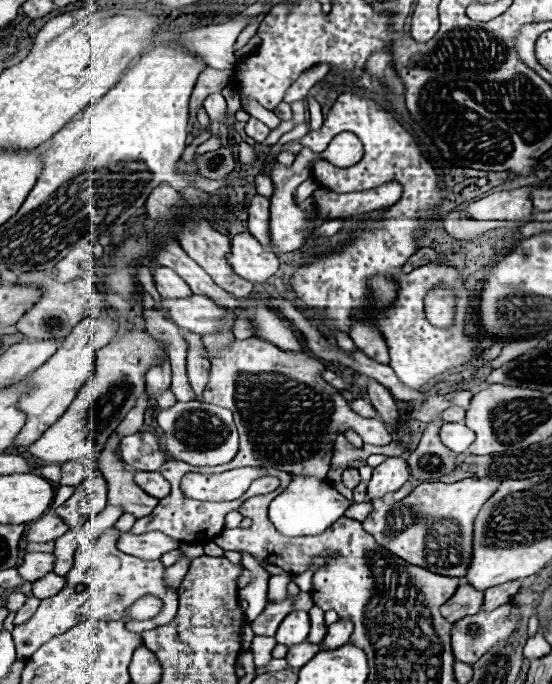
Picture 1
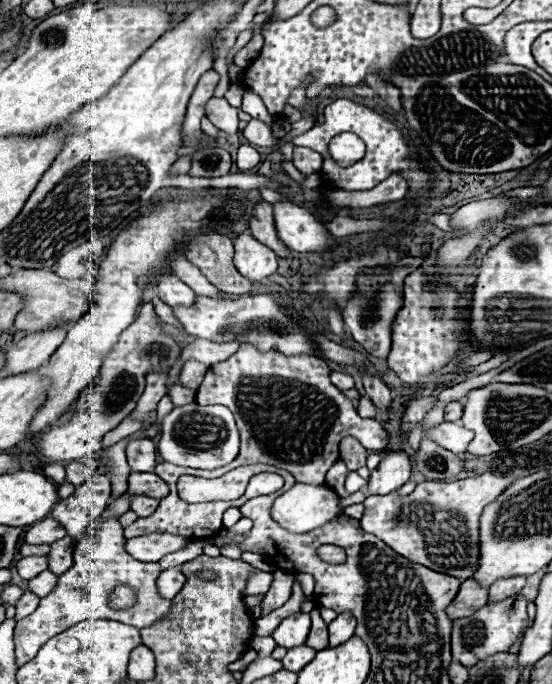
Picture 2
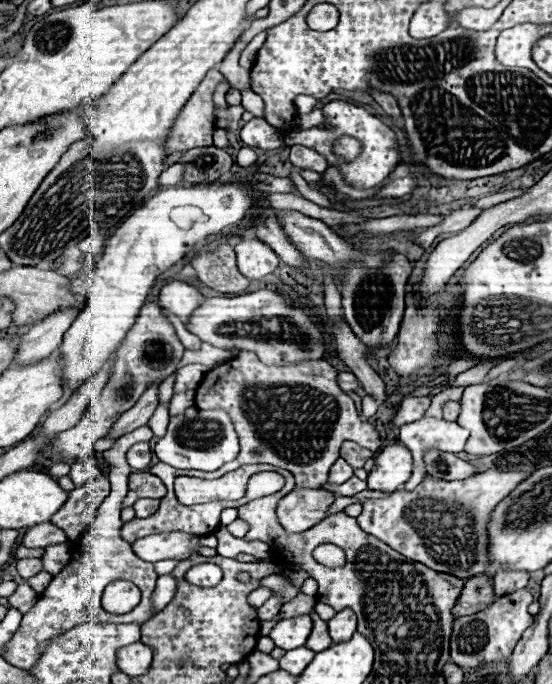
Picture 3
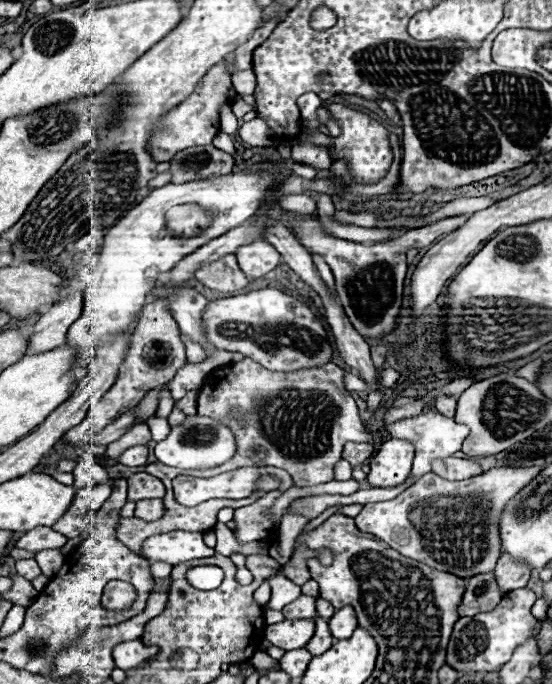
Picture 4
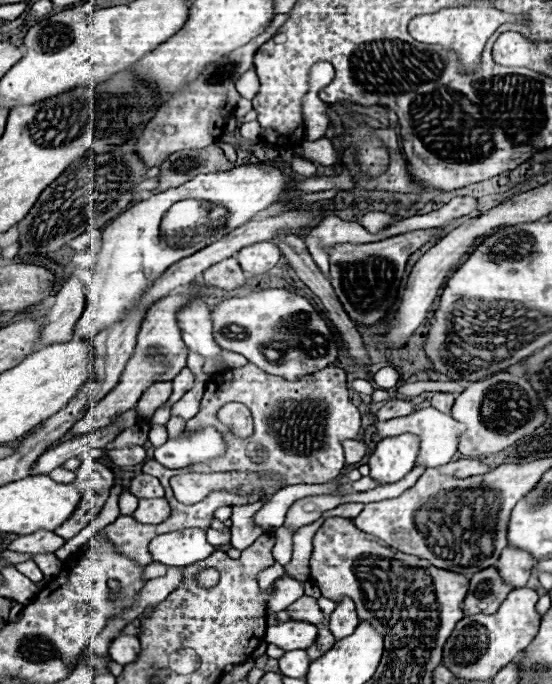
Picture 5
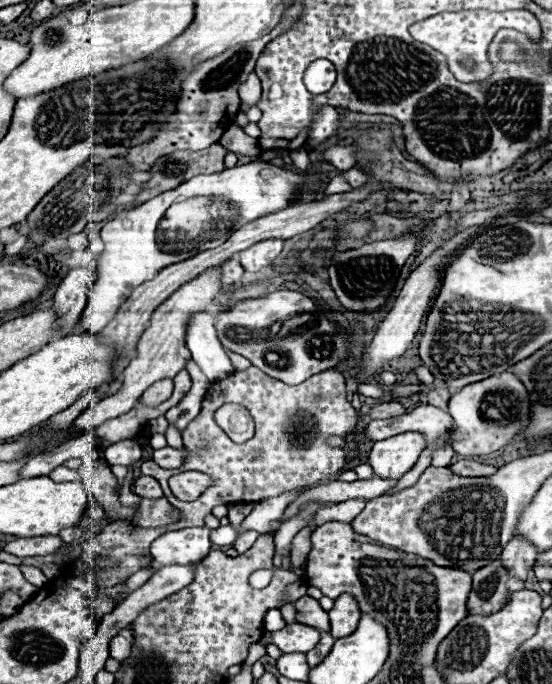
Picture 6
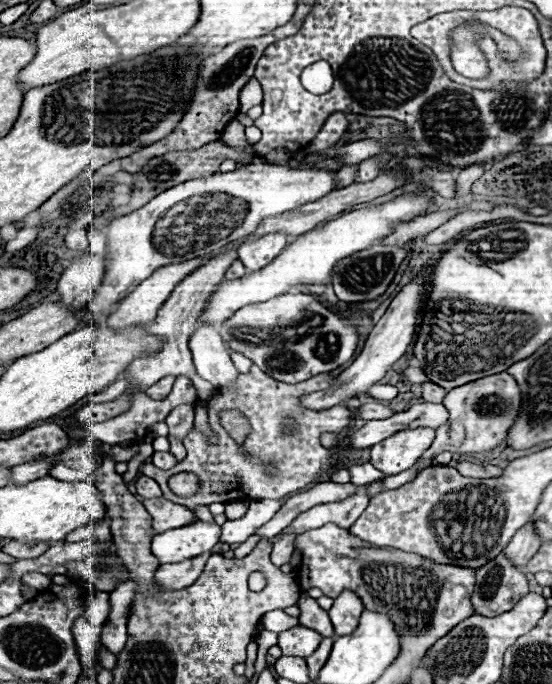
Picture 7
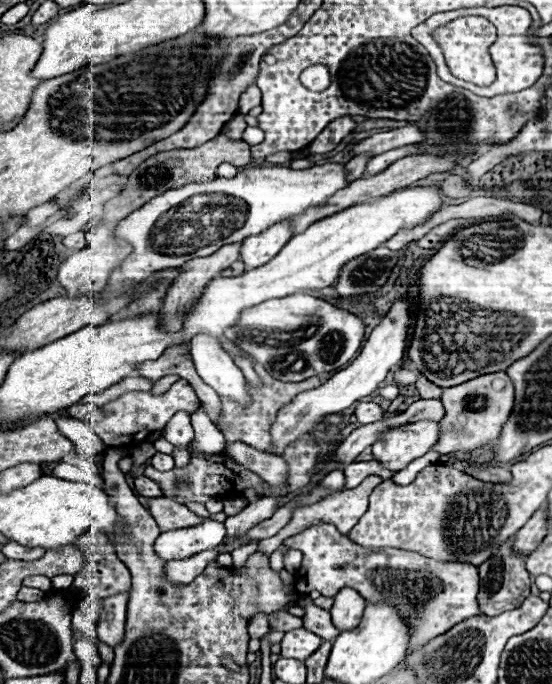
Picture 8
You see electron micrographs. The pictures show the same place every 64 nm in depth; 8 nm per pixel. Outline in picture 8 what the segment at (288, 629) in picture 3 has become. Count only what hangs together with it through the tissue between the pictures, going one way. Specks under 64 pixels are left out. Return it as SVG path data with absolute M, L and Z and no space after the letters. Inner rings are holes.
M296 628L286 632L280 644L282 644L282 658L306 660L310 654L314 654L320 648L322 638L304 628Z

